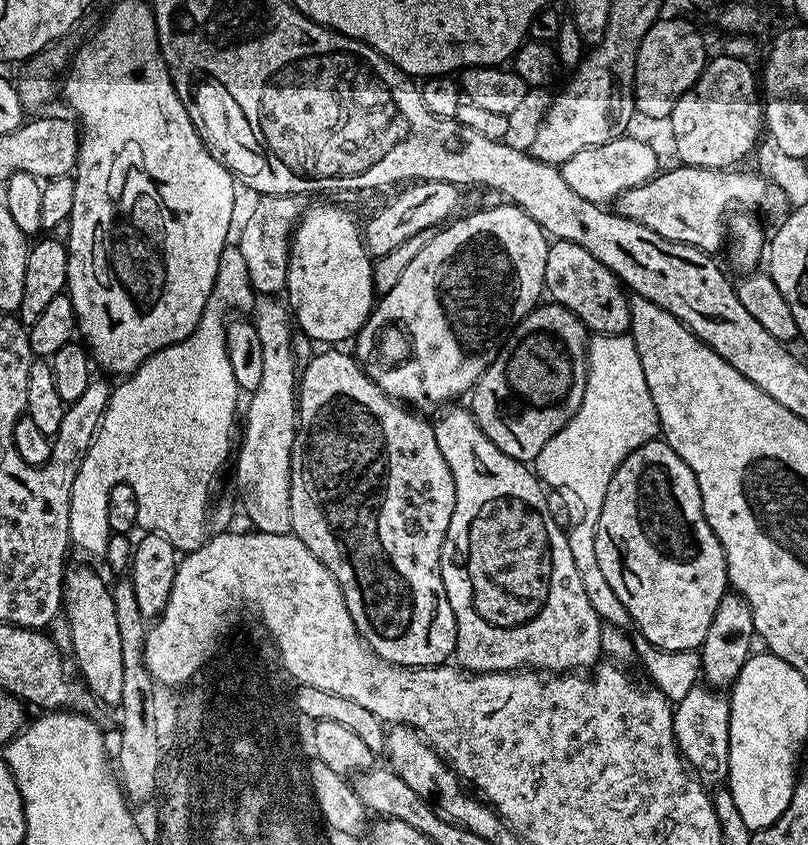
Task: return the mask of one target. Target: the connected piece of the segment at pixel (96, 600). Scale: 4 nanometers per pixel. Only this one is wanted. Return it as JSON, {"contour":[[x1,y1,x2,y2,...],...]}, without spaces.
{"contour":[[76,564,64,573,63,611,68,612,68,636,72,639,72,652,80,667,79,679,97,701,119,705,122,698,122,641,109,585,92,568]]}

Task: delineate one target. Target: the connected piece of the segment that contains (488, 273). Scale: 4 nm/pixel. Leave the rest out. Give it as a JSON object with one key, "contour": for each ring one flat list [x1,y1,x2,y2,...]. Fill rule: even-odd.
{"contour":[[511,202,499,203,494,205,493,208,484,208,481,212,472,212,469,216,462,217,463,215,461,215,459,218,445,223,439,231,432,234,437,234,437,236,429,235,424,241,422,250,418,250,418,254,414,254,414,259,410,261,410,266,406,266,402,278,398,278,394,290,383,293,375,301,372,312,366,318,366,322,361,326,359,332,356,333,354,337,356,360,363,368,364,373,393,400,401,401,416,410,424,410,420,408,437,407,436,409,439,409,441,406,448,406,459,401,456,400,459,396,467,397,482,378,482,374,490,366,490,362,494,362,494,358,500,352,508,333,520,323,527,312,531,312,537,304,541,303,546,292,544,275,546,274,549,237,544,229,538,226,538,222,534,222,534,218,530,218,530,214,526,214]]}

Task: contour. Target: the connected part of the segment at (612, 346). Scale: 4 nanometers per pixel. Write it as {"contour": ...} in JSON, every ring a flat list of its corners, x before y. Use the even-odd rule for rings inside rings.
{"contour":[[593,335,588,341,588,377,586,390,582,394,582,406,578,406,574,418,570,418,570,422,566,422,566,426,562,426,562,430,558,430,558,434,546,442,546,446,542,446,534,461,534,471,549,489,561,488,576,499,580,507,580,521,567,529,570,554,574,554,574,566,578,566,578,578,582,578,582,587,586,589,586,598,590,598,590,606,594,606,601,621,615,628,627,629,630,621,628,612,622,602,618,602,614,590,610,590,610,582,606,582,598,567,598,554,594,554,598,518,602,514,602,502,606,502,606,490,610,486,610,478,614,478,614,470,618,470,620,463,634,450,638,450,638,446,660,435,658,410,654,406,654,398,650,398,650,386,646,386,646,374,642,374,642,362,638,362,638,350,631,335]]}

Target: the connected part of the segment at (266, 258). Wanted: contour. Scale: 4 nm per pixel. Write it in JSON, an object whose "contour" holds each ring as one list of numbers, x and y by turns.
{"contour":[[311,193,292,195,259,195,245,220,236,247,246,263,252,289,259,295,279,295,287,289,291,235,297,221,312,203]]}

